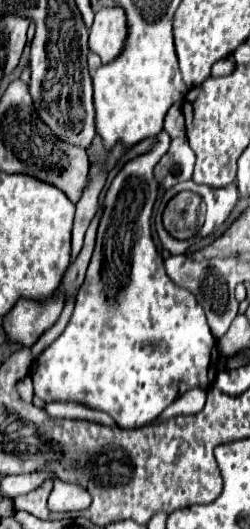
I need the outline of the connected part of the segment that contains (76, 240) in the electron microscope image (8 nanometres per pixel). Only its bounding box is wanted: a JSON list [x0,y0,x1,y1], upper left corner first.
[70,173,106,261]

